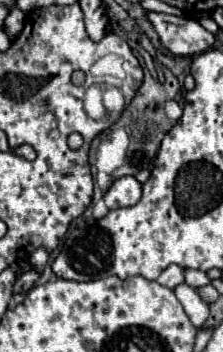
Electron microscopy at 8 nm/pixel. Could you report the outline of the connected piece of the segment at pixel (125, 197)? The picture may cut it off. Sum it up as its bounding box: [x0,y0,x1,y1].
[104,177,142,209]

